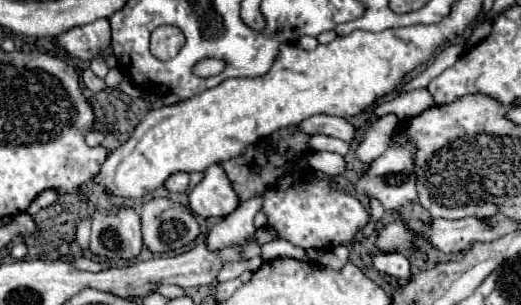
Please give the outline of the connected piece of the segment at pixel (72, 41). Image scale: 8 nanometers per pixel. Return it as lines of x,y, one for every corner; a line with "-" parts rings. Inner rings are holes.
95,20
85,26
71,28
59,36
59,44
81,60
93,60
101,56
109,68
117,68
117,58
111,46
109,20

